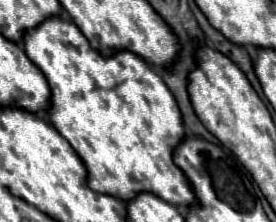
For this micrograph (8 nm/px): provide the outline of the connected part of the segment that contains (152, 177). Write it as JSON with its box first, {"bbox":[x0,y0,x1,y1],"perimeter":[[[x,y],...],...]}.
{"bbox":[23,16,195,206],"perimeter":[[[49,16],[39,26],[23,34],[25,54],[41,68],[51,88],[51,102],[47,108],[49,122],[55,130],[73,146],[87,168],[87,186],[95,192],[119,196],[121,200],[133,198],[137,192],[153,192],[169,204],[189,206],[195,202],[195,194],[183,176],[183,172],[173,164],[171,152],[183,138],[183,122],[179,106],[165,86],[163,78],[149,66],[143,58],[129,50],[115,50],[111,56],[103,56],[99,50],[91,48],[83,32],[67,18]]]}

